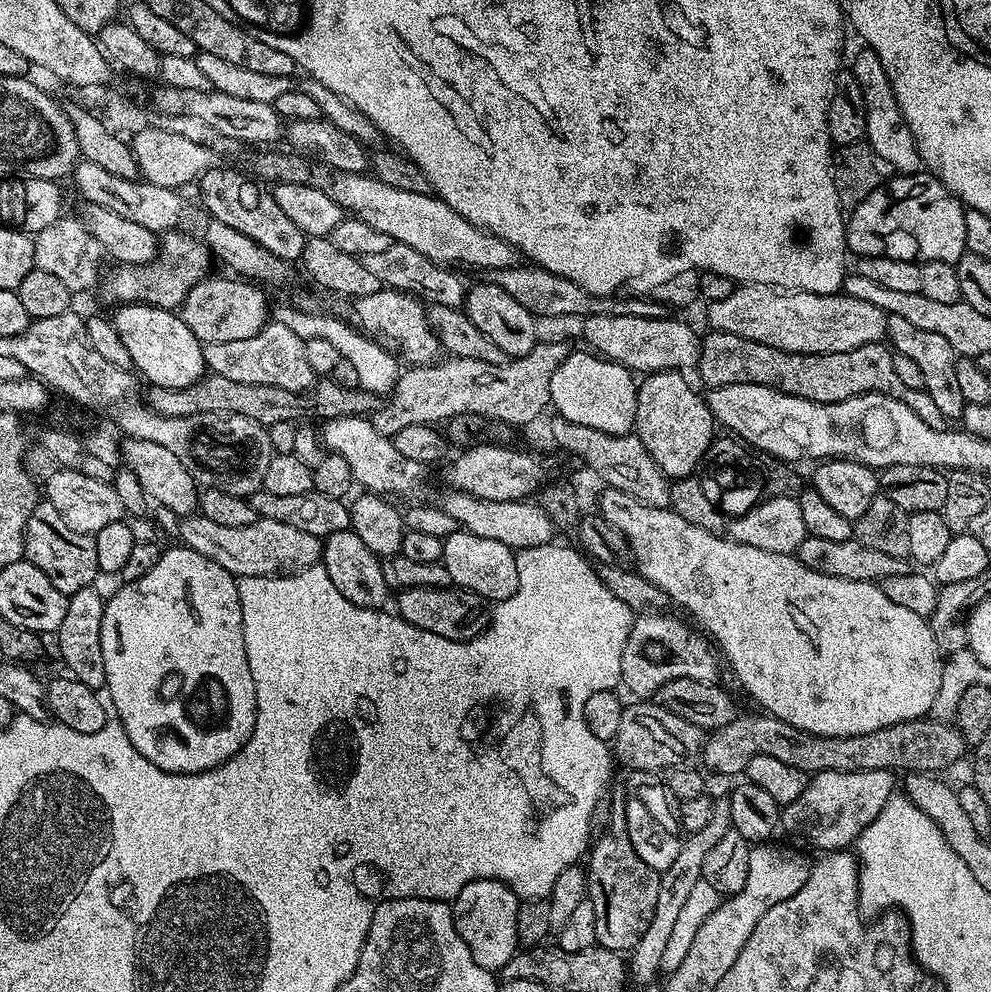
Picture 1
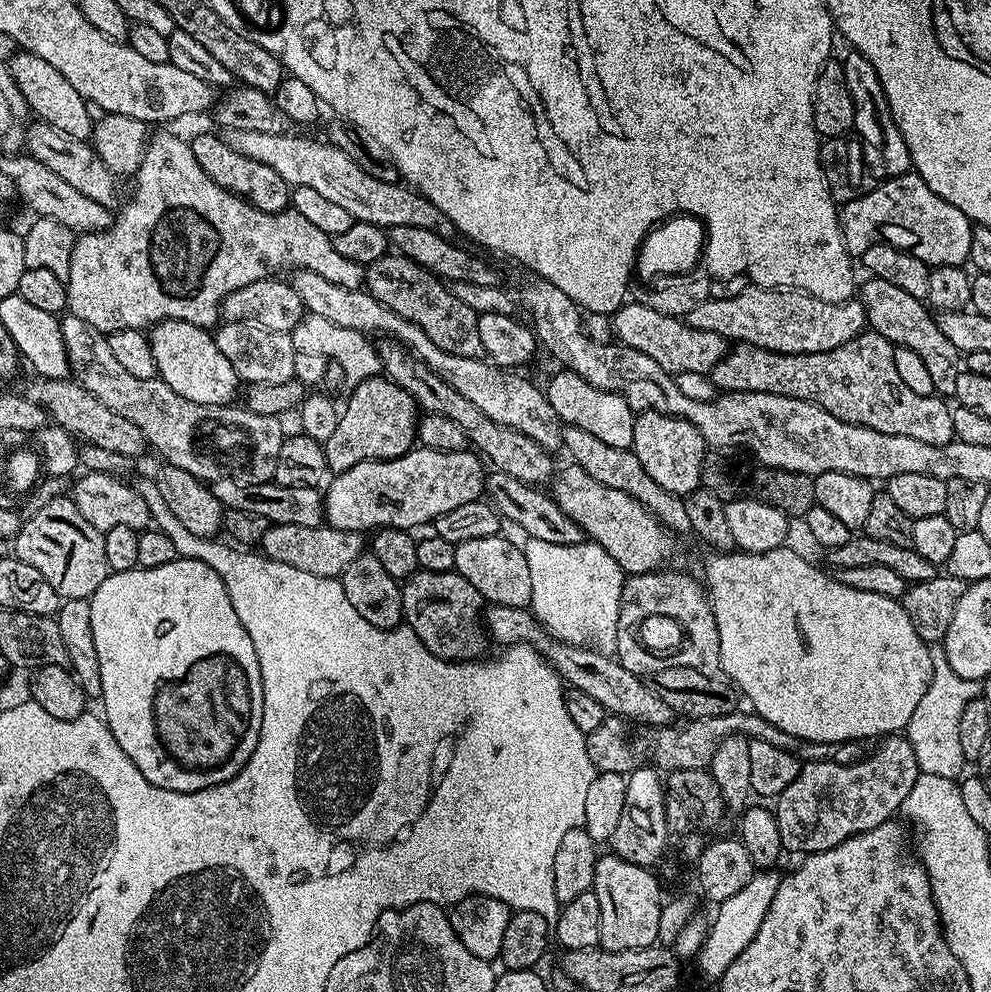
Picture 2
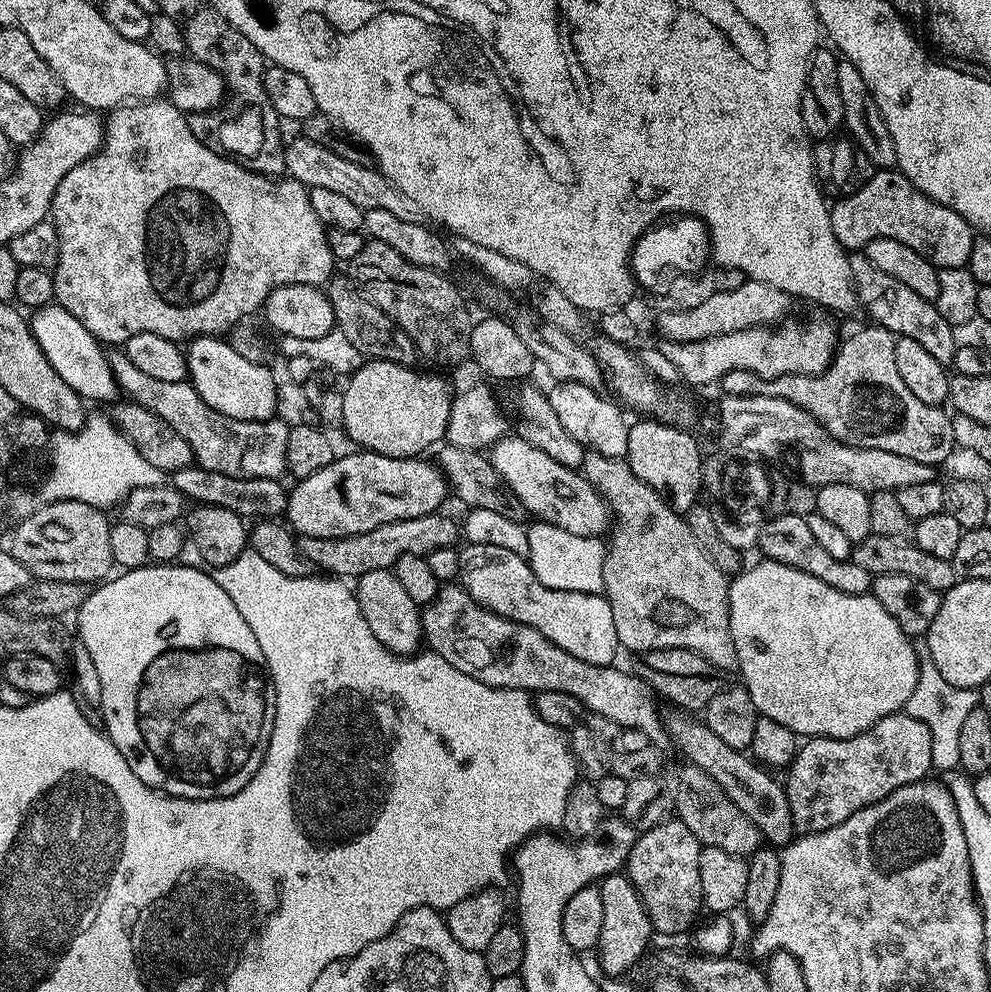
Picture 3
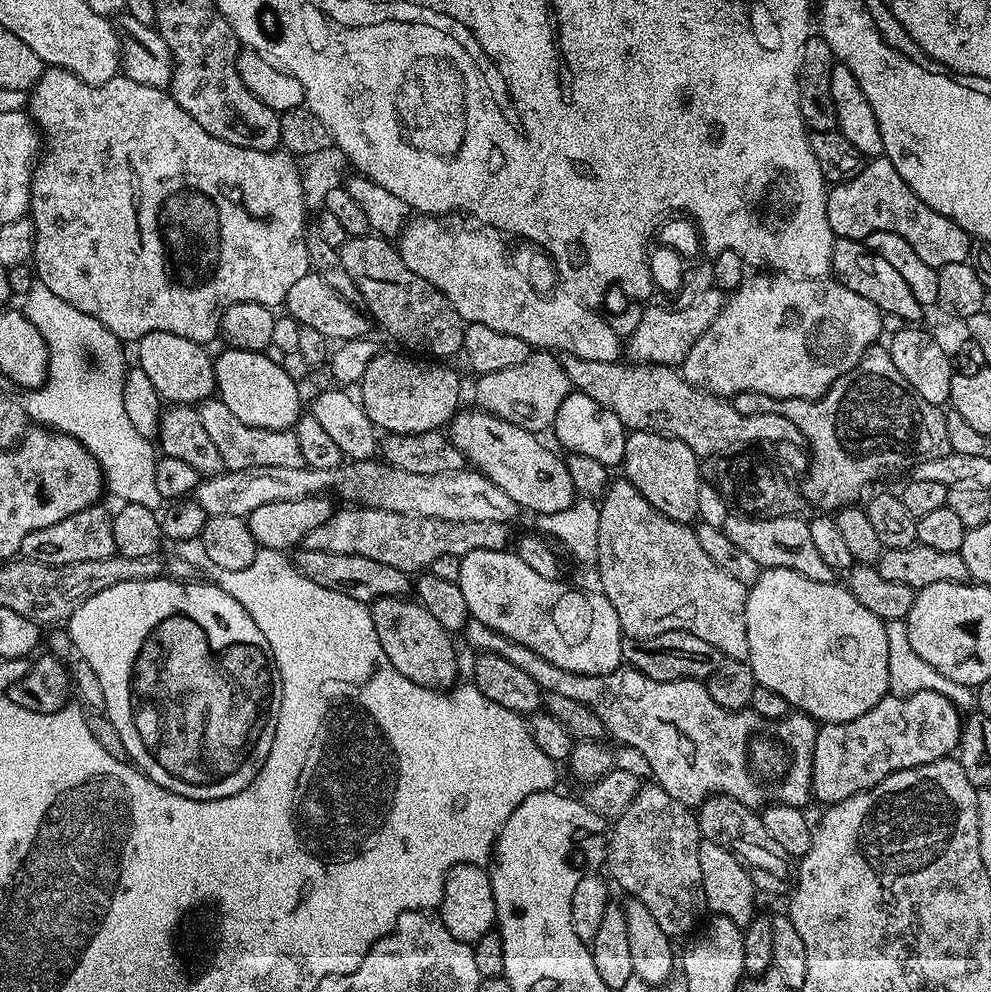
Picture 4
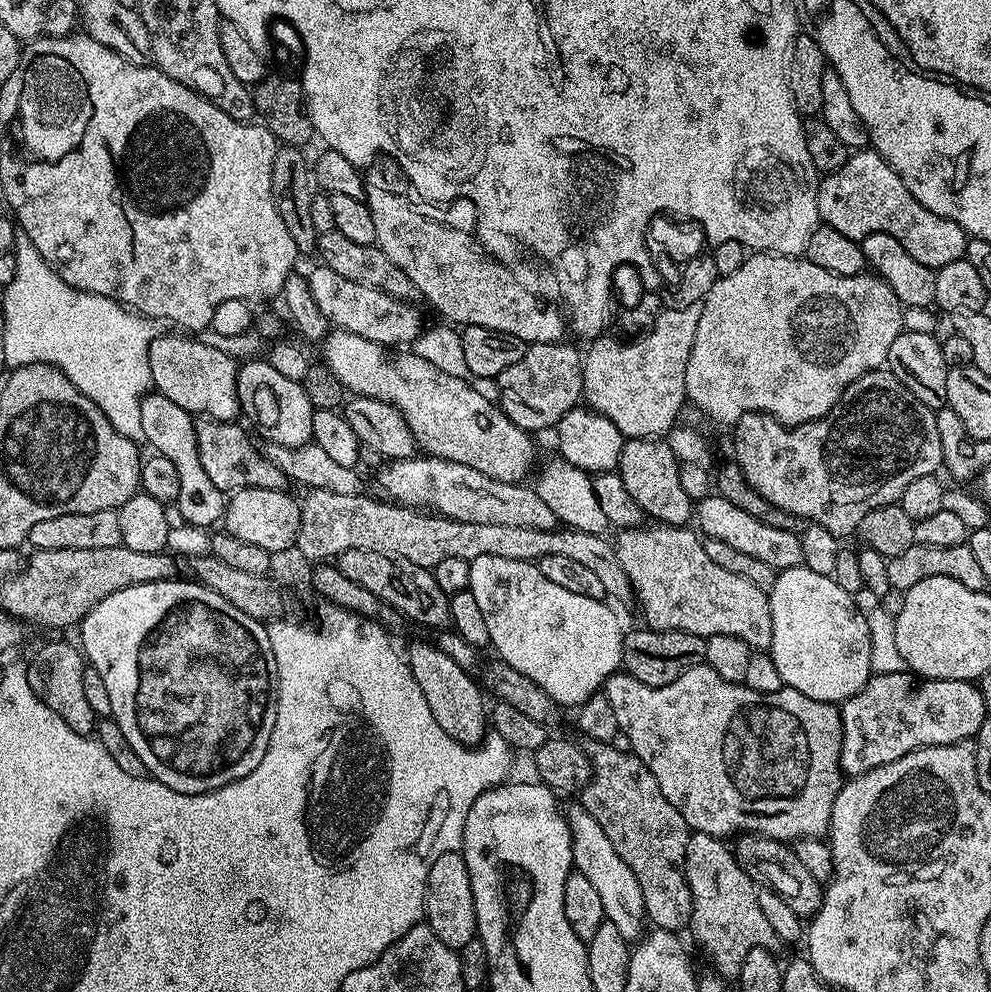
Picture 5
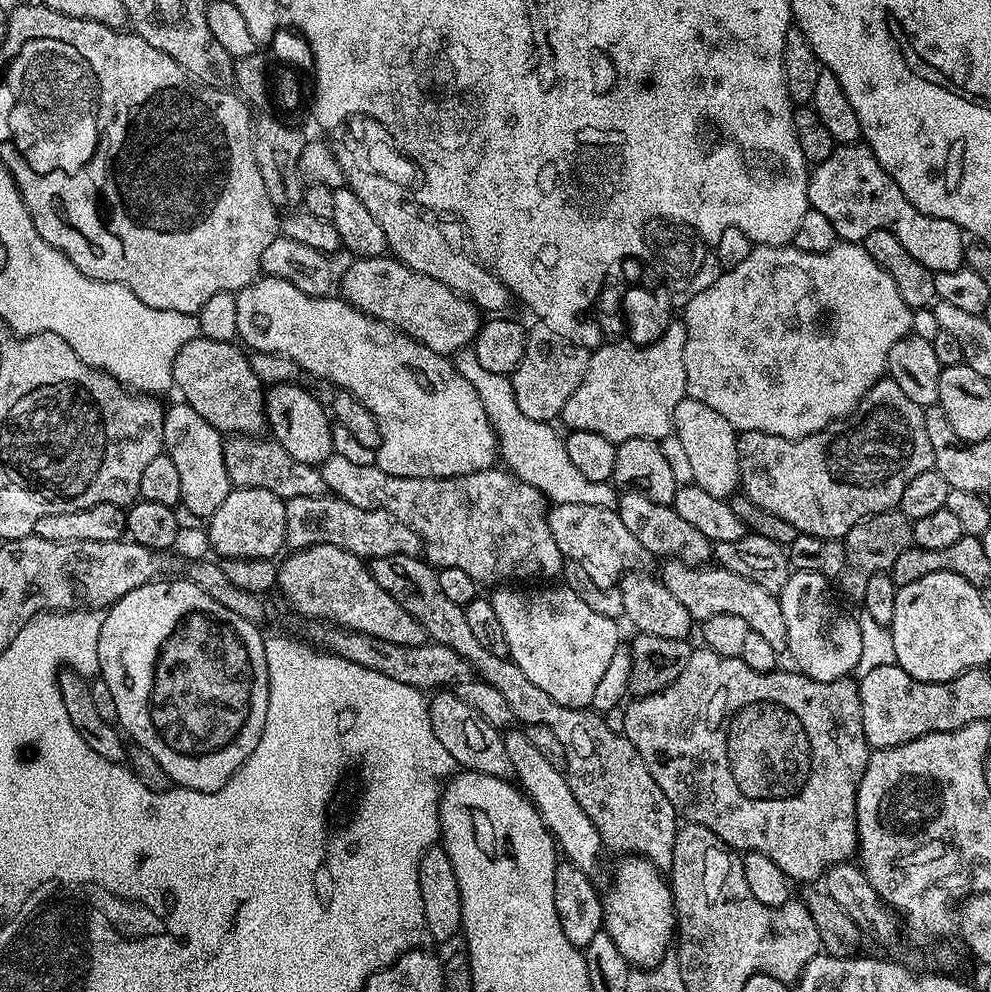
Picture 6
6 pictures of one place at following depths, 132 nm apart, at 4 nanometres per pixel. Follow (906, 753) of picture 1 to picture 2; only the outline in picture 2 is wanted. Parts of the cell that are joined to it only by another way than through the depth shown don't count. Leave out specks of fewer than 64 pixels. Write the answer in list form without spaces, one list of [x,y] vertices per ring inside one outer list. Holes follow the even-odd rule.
[[[737,710],[726,714],[725,716],[715,716],[705,720],[688,720],[685,728],[676,728],[677,726],[664,726],[659,729],[652,744],[652,760],[661,773],[667,774],[674,770],[698,770],[707,769],[714,758],[714,750],[726,738],[731,736],[746,736],[753,740],[770,742],[770,746],[778,746],[782,750],[794,753],[801,761],[810,760],[829,760],[835,764],[852,764],[855,760],[862,760],[866,755],[866,748],[863,743],[847,740],[841,744],[815,744],[809,740],[799,740],[766,722],[755,712],[748,710]]]

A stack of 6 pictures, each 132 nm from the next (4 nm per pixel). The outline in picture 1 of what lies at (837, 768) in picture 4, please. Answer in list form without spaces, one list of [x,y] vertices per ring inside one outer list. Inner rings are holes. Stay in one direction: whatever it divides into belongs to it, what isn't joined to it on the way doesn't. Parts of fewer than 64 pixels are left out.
[[[866,770],[865,772],[817,772],[807,786],[780,810],[780,828],[801,836],[808,844],[824,848],[825,853],[847,849],[866,830],[893,793],[898,780],[889,770]]]

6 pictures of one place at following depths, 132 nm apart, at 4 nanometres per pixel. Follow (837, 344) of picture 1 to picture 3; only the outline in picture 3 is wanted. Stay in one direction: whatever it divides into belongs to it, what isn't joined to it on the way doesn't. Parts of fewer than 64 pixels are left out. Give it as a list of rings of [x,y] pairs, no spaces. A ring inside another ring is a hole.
[[[745,279],[738,290],[715,292],[694,306],[694,310],[670,310],[657,315],[656,324],[660,327],[664,340],[673,340],[676,344],[698,342],[706,338],[718,338],[722,334],[734,334],[738,330],[758,328],[761,326],[775,326],[785,319],[784,316],[794,305],[793,297],[774,286],[766,286],[757,280]]]

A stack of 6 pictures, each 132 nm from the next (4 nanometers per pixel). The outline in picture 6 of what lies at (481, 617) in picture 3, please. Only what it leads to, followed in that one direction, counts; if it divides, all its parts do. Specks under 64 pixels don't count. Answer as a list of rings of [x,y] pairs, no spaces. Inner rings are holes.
[[[697,647],[690,654],[682,674],[678,674],[678,678],[674,678],[670,686],[655,692],[652,696],[633,699],[633,704],[629,703],[623,709],[625,712],[622,731],[638,750],[638,754],[642,754],[642,762],[646,762],[654,782],[658,782],[662,794],[670,798],[670,806],[674,806],[687,823],[701,824],[714,830],[714,834],[718,834],[718,838],[722,838],[722,842],[726,842],[731,848],[743,850],[745,853],[764,852],[784,871],[789,881],[816,882],[830,866],[851,861],[857,855],[860,839],[856,829],[856,791],[868,765],[870,749],[866,742],[866,734],[862,730],[860,686],[855,679],[818,682],[799,670],[791,671],[750,670],[750,666],[746,666],[746,662],[742,662],[738,656],[720,656],[709,648]]]

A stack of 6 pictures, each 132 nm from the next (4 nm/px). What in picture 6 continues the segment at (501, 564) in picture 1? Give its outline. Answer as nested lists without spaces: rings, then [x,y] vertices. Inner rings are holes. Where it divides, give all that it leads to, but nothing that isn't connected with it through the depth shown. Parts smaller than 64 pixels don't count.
[[[500,586],[491,593],[502,630],[506,633],[508,656],[554,702],[571,708],[588,708],[610,658],[621,647],[620,624],[590,610],[574,590],[566,586],[527,592],[524,586]]]

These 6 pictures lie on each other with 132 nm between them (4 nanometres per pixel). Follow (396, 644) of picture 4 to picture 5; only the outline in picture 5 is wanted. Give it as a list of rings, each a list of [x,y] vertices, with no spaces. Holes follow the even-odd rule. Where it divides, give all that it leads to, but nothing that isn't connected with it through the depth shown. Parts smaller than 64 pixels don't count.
[[[435,643],[412,644],[406,651],[406,659],[414,674],[414,682],[422,689],[426,698],[426,706],[430,706],[430,714],[434,714],[434,722],[450,734],[458,743],[465,746],[476,746],[486,735],[486,704],[481,685],[471,680],[469,669],[458,666],[450,654],[442,654]],[[481,692],[481,693],[480,693]]]

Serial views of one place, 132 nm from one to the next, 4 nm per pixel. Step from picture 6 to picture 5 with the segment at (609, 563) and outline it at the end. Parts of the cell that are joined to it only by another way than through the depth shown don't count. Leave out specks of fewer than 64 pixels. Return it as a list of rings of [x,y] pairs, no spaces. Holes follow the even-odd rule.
[[[417,454],[410,460],[394,460],[383,466],[385,468],[380,472],[380,488],[385,493],[381,493],[389,501],[397,504],[415,506],[420,510],[432,509],[439,515],[458,522],[490,522],[502,526],[526,526],[547,532],[553,531],[557,527],[558,521],[550,510],[550,506],[546,506],[546,502],[542,502],[542,498],[537,494],[535,487],[528,485],[527,488],[527,483],[507,484],[506,482],[498,482],[470,466],[462,466],[462,462],[439,460],[438,457],[427,454]]]

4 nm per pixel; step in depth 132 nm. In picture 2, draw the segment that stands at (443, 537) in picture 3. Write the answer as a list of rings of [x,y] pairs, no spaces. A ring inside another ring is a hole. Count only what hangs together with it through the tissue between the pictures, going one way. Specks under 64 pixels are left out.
[[[274,524],[266,530],[259,547],[269,560],[294,566],[294,570],[306,570],[306,574],[318,574],[322,578],[338,578],[354,558],[365,555],[366,540],[361,533],[327,526]]]

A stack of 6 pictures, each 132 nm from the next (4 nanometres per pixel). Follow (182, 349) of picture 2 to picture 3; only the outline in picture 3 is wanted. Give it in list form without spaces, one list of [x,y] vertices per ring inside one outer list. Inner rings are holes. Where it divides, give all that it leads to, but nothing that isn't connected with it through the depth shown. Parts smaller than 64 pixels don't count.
[[[197,336],[187,345],[188,357],[188,380],[192,389],[214,410],[226,414],[230,418],[239,420],[271,420],[277,415],[276,412],[276,376],[268,369],[267,363],[259,364],[250,362],[250,358],[242,358],[238,350],[232,348],[227,339],[216,336]]]

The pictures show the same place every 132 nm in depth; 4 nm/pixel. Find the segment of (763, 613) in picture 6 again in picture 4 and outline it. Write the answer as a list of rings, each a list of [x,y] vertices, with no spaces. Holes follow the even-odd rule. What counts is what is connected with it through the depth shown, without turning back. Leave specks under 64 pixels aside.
[[[626,478],[613,479],[608,487],[604,489],[604,495],[599,501],[600,521],[598,522],[598,550],[594,561],[595,567],[600,567],[600,585],[599,591],[610,602],[610,606],[614,606],[614,614],[618,614],[618,622],[620,623],[621,633],[625,637],[633,636],[634,638],[650,638],[657,636],[663,632],[673,632],[674,630],[682,630],[694,634],[697,638],[702,638],[702,642],[710,642],[710,646],[718,649],[721,657],[729,660],[748,659],[748,639],[746,638],[746,602],[748,601],[748,588],[742,582],[738,582],[735,578],[730,578],[730,574],[726,574],[726,570],[722,570],[718,566],[714,566],[714,562],[710,562],[710,558],[706,558],[706,554],[702,551],[702,546],[698,546],[698,538],[695,531],[689,525],[679,524],[670,518],[666,518],[658,510],[654,510],[650,506],[650,502],[646,502],[646,498],[642,498],[642,494],[638,494],[638,490]]]

